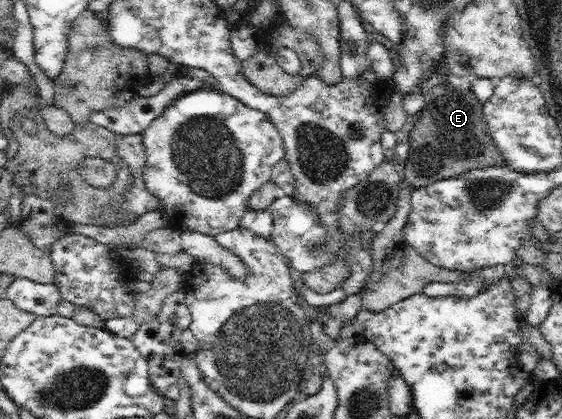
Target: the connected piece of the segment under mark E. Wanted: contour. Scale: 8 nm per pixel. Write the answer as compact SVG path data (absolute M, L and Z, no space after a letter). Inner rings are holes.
M441 81L427 88L424 98L425 106L410 133L411 149L404 162L404 184L419 188L476 168L506 164L483 118L483 104L474 97L471 89L464 93L462 89Z

